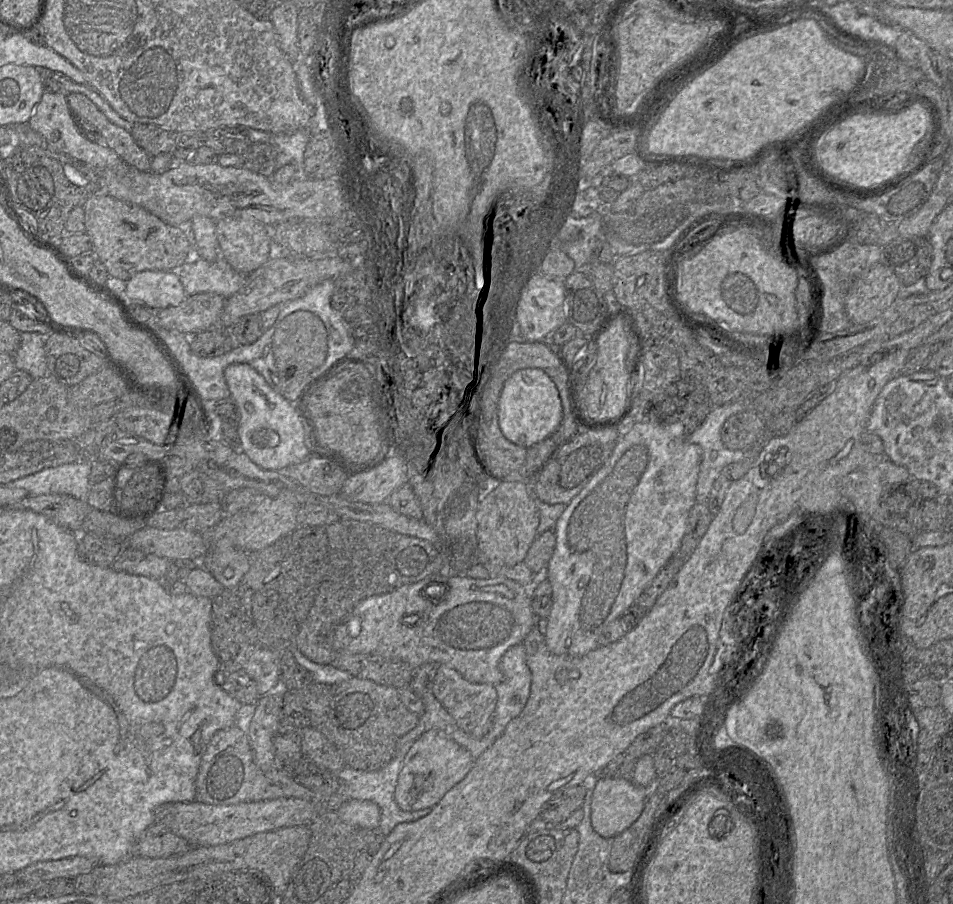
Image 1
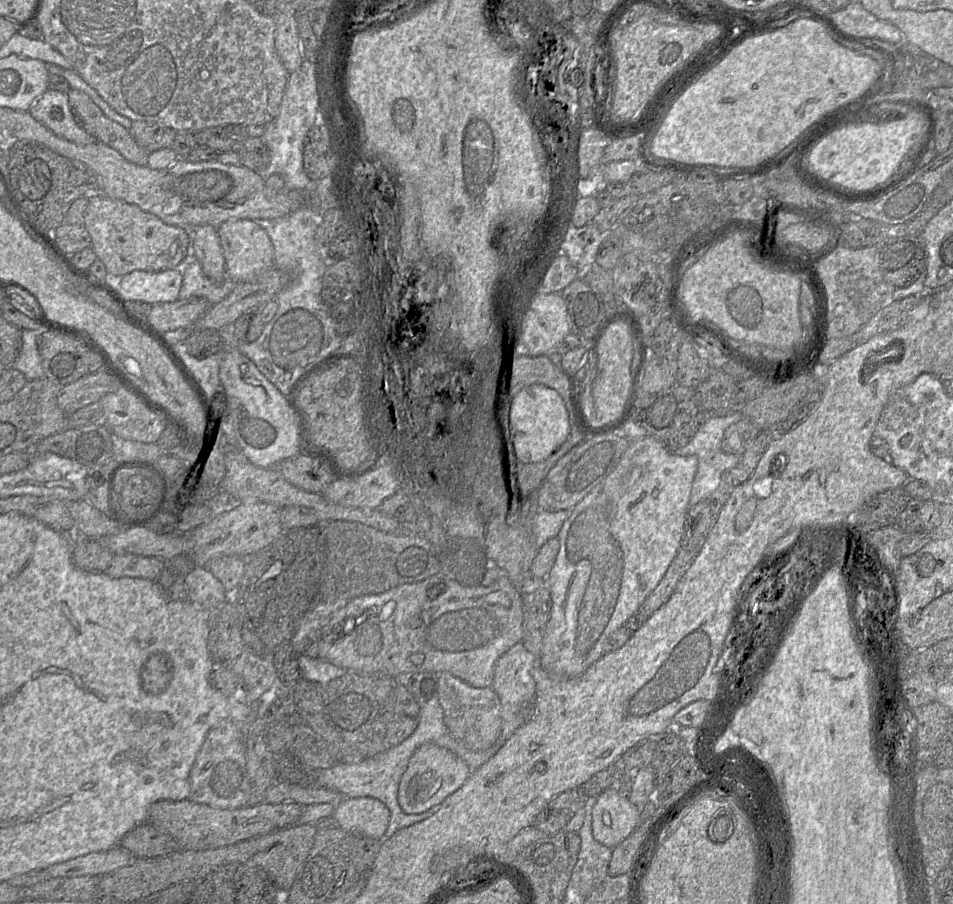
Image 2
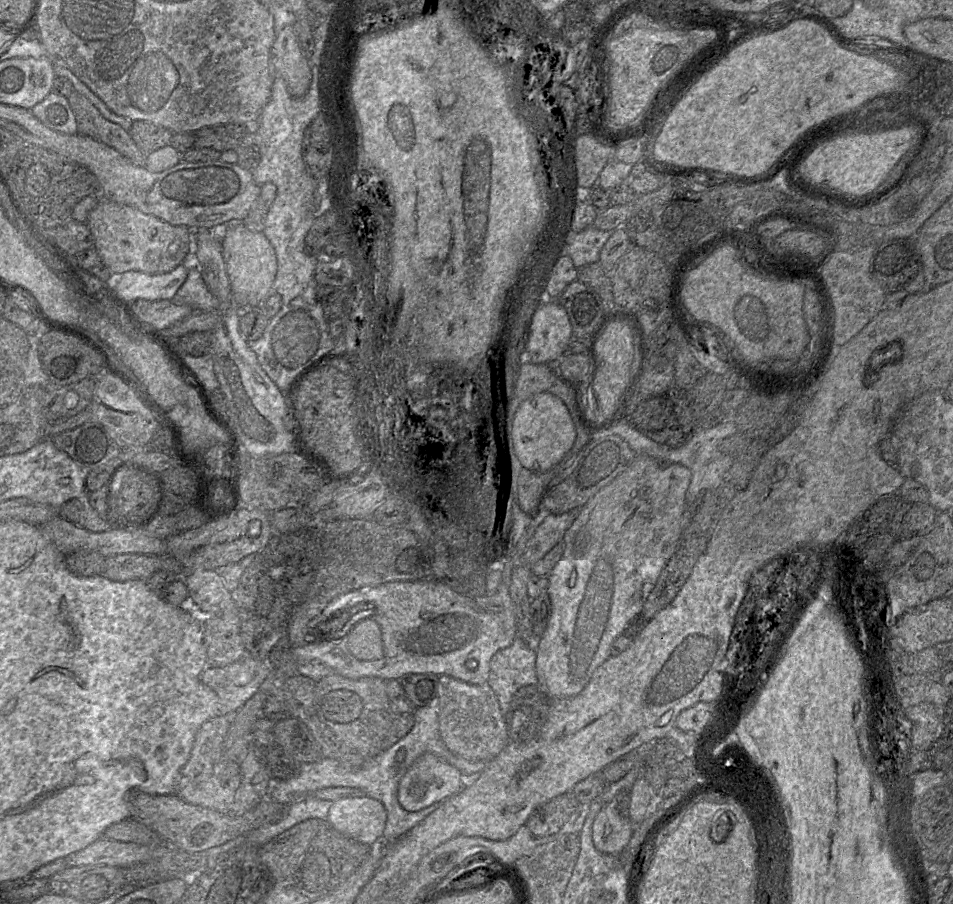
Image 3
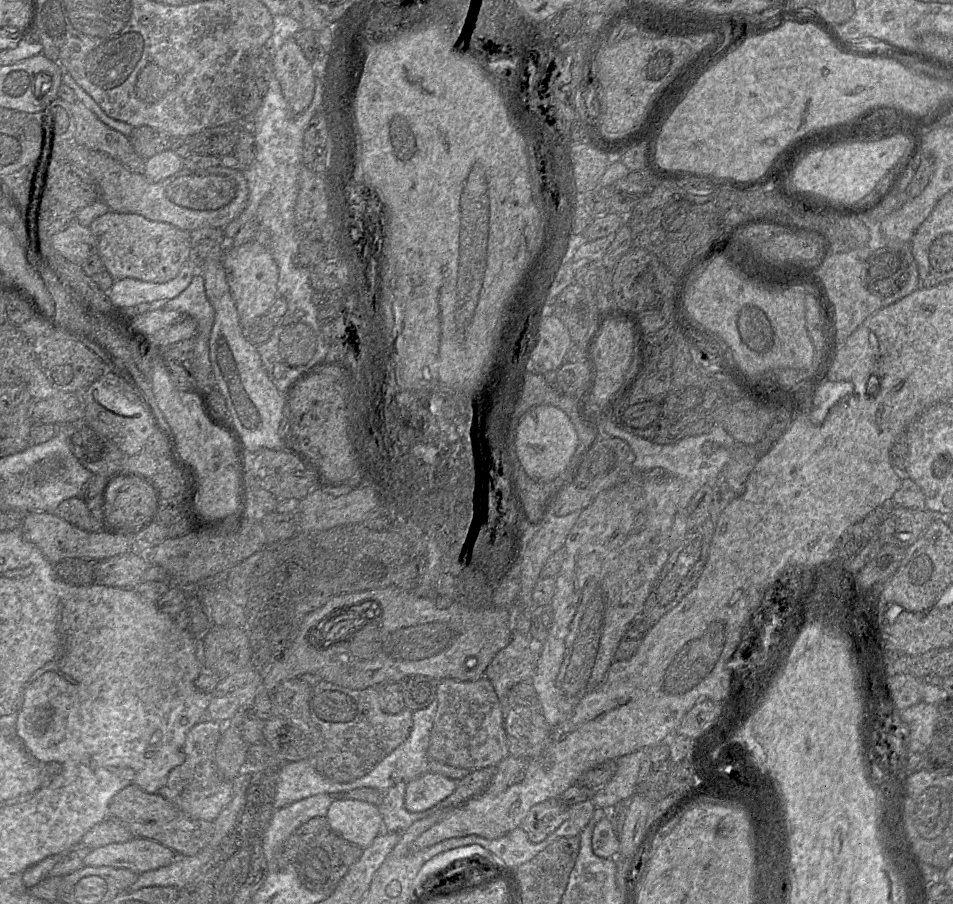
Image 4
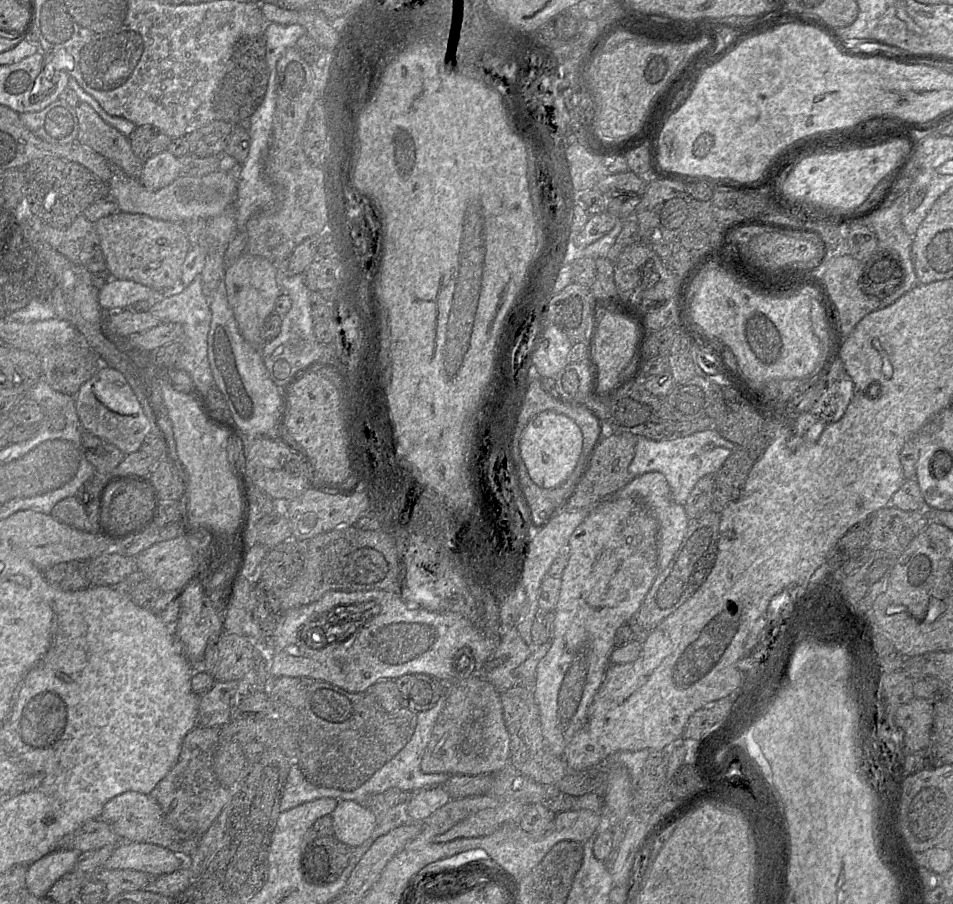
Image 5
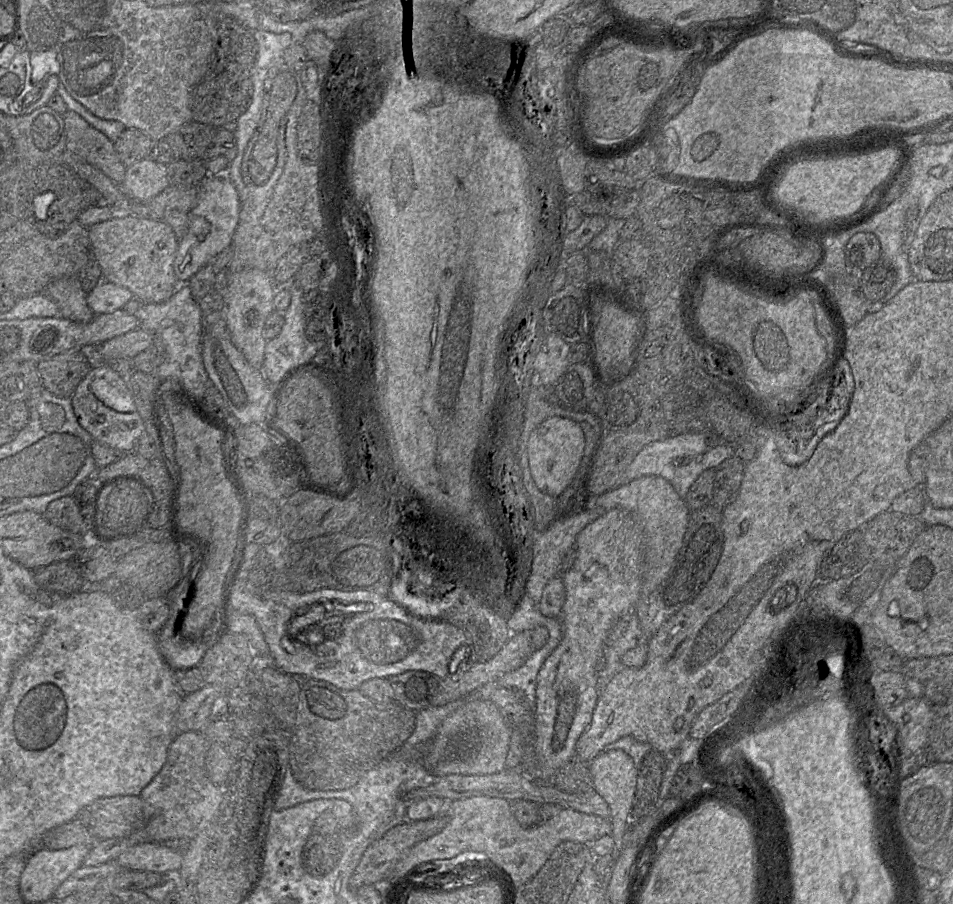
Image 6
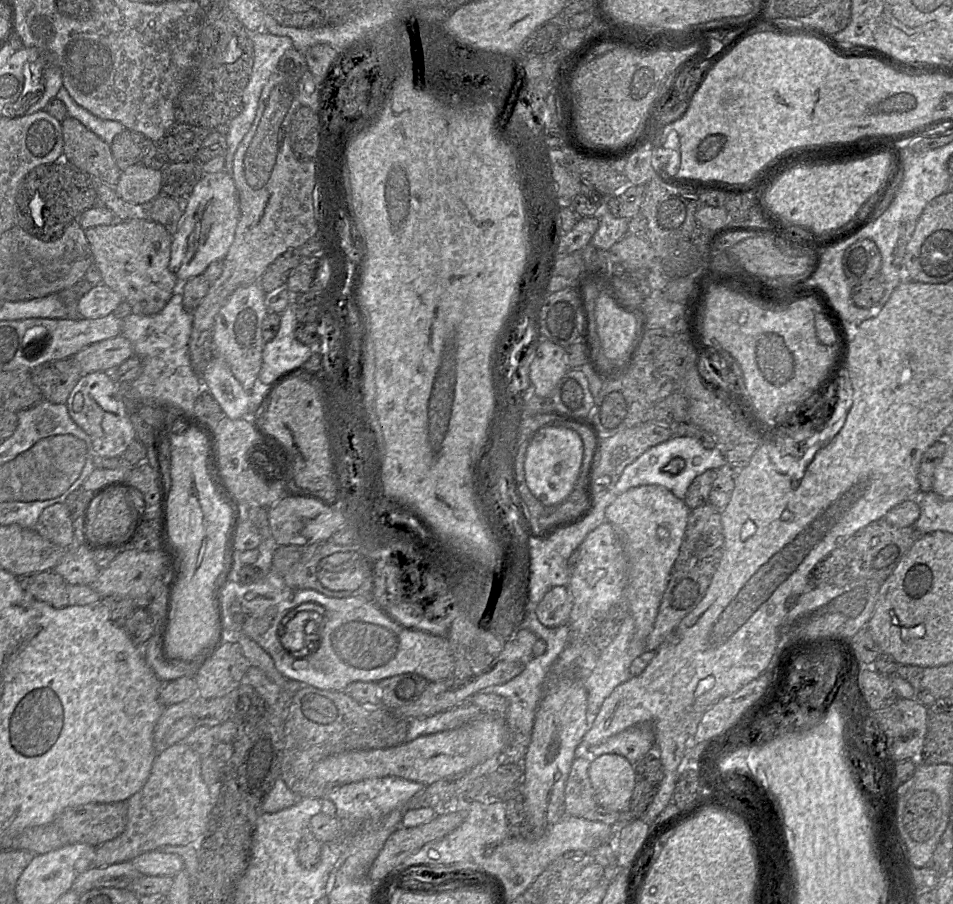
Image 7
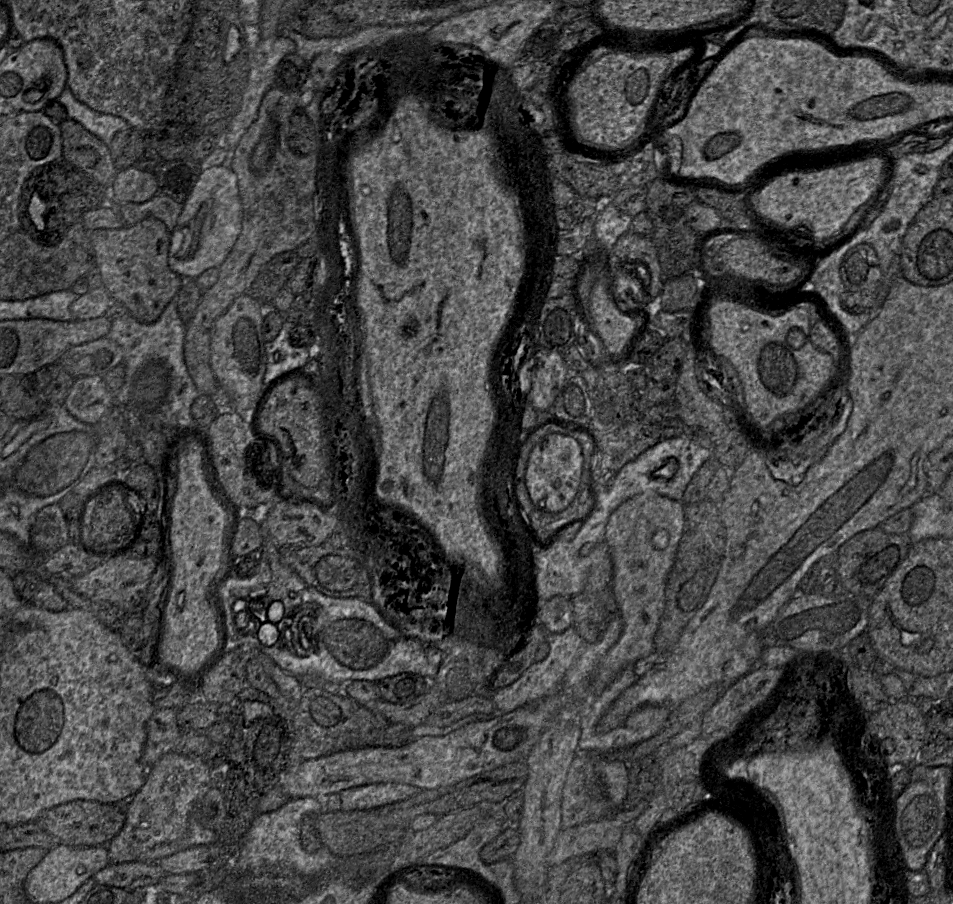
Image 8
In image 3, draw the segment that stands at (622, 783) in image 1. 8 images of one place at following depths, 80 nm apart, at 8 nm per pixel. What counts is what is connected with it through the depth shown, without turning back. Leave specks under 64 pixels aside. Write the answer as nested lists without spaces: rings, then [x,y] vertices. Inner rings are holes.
[[[604,805],[604,807],[601,809],[601,811],[596,816],[593,822],[592,826],[593,843],[599,852],[608,855],[619,856],[629,844],[633,831],[634,831],[634,825],[629,819],[629,811],[628,811],[628,816],[622,816],[615,807]]]

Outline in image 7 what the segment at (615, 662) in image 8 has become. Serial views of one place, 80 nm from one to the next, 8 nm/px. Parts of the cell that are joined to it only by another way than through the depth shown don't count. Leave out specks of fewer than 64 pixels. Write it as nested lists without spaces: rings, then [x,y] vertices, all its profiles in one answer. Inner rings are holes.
[[[657,485],[632,488],[618,496],[606,509],[606,522],[613,527],[627,560],[624,599],[634,619],[636,638],[639,640],[645,641],[652,630],[669,574],[679,554],[690,511],[683,499],[677,498],[666,488]]]

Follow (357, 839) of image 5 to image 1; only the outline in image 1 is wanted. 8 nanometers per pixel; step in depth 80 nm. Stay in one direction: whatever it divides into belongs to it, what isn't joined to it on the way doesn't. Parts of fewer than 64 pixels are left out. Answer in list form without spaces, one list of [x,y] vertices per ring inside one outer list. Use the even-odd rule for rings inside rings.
[[[347,800],[336,812],[344,823],[353,827],[375,829],[380,826],[380,808],[369,800]]]

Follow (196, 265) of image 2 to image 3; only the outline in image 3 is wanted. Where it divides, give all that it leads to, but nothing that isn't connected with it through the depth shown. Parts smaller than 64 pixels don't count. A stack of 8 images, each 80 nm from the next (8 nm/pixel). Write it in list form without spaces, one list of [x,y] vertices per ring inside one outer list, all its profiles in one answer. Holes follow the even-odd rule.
[[[191,265],[188,268],[186,281],[179,289],[175,298],[170,301],[176,304],[188,305],[194,310],[221,312],[221,303],[209,291],[200,270],[195,265]]]

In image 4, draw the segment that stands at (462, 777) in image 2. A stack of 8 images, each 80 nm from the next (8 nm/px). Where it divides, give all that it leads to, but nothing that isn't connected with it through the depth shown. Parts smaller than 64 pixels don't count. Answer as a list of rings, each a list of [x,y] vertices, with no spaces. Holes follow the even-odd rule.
[[[428,772],[411,780],[405,789],[404,804],[409,812],[425,811],[450,796],[457,781],[442,774]]]

